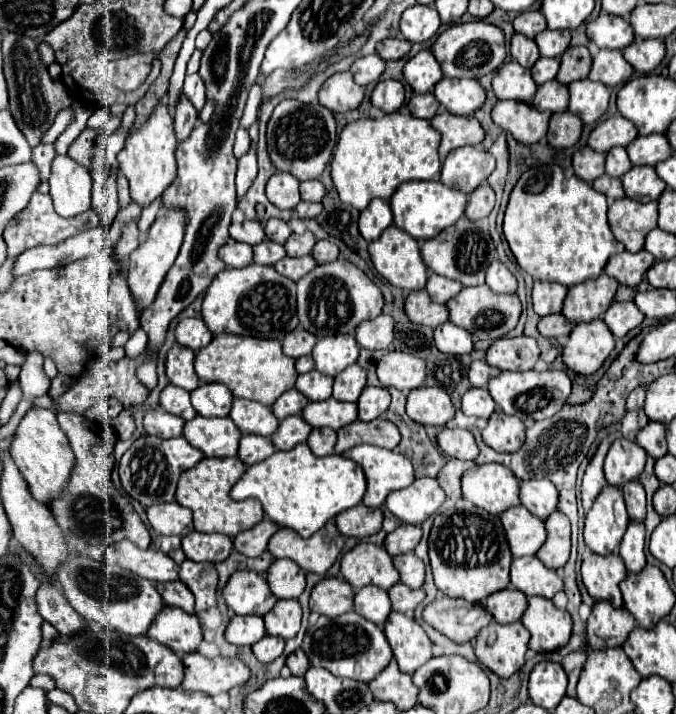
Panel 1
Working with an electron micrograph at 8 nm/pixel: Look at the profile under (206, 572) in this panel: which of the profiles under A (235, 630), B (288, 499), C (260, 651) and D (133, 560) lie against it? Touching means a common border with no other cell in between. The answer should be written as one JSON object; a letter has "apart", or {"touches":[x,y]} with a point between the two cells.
{"A":"apart","B":"apart","C":"apart","D":{"touches":[178,572]}}

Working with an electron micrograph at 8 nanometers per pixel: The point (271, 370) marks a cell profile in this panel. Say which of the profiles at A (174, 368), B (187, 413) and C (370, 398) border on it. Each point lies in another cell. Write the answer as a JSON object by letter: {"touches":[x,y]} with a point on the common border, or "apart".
{"A":{"touches":[194,368]},"B":"apart","C":"apart"}

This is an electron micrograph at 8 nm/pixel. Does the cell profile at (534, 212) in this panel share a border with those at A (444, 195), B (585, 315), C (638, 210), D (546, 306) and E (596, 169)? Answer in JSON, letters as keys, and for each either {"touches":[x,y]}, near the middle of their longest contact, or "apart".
{"A":"apart","B":{"touches":[585,279]},"C":{"touches":[612,230]},"D":{"touches":[552,281]},"E":{"touches":[580,178]}}

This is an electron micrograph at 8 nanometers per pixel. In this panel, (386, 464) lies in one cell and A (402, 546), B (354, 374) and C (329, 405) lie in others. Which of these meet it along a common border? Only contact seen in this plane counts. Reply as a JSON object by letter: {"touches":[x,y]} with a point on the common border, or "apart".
{"A":"apart","B":"apart","C":"apart"}

